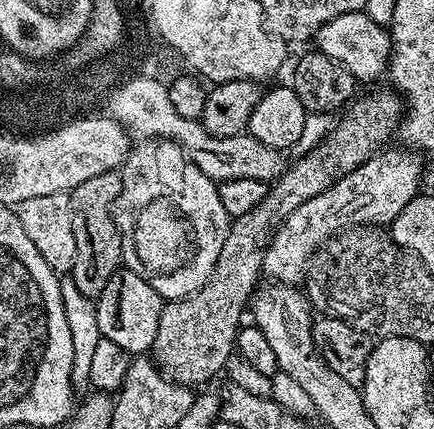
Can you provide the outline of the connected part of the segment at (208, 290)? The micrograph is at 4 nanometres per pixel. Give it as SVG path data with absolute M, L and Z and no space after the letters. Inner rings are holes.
M386 89L371 97L359 96L341 114L342 122L339 125L337 122L316 148L301 154L295 165L290 163L285 166L281 177L267 188L259 206L248 211L248 215L231 220L224 248L220 250L220 259L216 259L216 267L200 291L163 304L160 327L156 327L152 360L169 381L197 387L225 370L228 359L236 349L238 331L244 321L242 312L245 309L247 312L259 286L258 277L263 276L264 255L282 221L288 219L288 215L292 215L300 203L308 203L308 199L320 195L355 171L378 153L393 133L395 136L404 105L397 92Z

